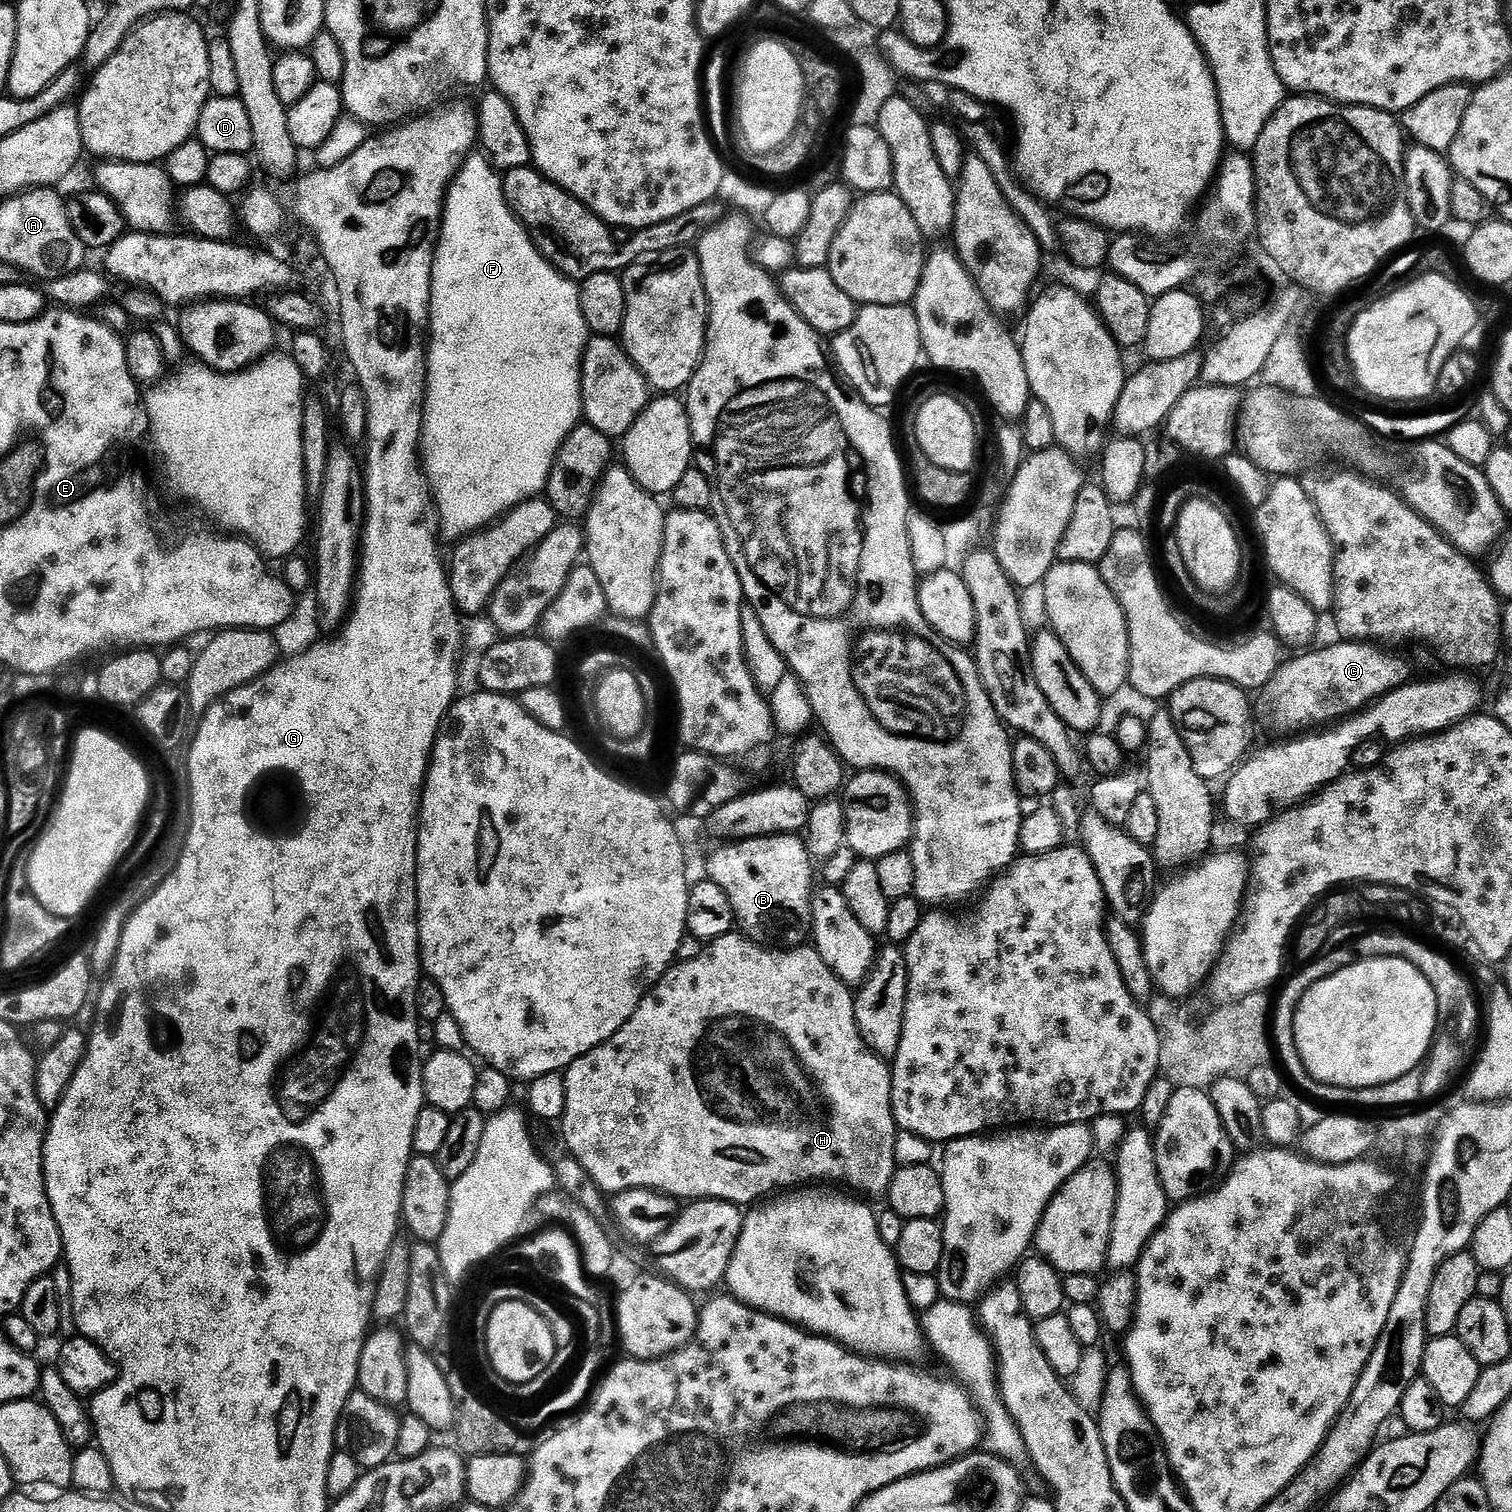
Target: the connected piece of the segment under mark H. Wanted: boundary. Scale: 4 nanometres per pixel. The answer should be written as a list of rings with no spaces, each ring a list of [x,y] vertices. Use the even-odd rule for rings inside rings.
[[[733,930],[711,941],[705,948],[708,949],[701,956],[681,959],[673,964],[645,996],[626,1026],[618,1030],[618,1034],[614,1034],[602,1046],[582,1054],[582,1058],[575,1060],[563,1073],[566,1082],[566,1110],[562,1117],[564,1140],[568,1143],[567,1151],[584,1168],[587,1179],[607,1194],[651,1188],[680,1202],[726,1200],[737,1206],[755,1205],[771,1197],[777,1190],[792,1190],[797,1186],[824,1182],[820,1180],[841,1180],[865,1192],[860,1193],[865,1197],[876,1196],[879,1192],[880,1195],[887,1193],[898,1167],[898,1125],[892,1112],[892,1070],[889,1061],[877,1056],[862,1038],[856,1021],[853,989],[836,977],[834,970],[826,966],[820,953],[812,946],[788,946],[781,950],[750,940]]]

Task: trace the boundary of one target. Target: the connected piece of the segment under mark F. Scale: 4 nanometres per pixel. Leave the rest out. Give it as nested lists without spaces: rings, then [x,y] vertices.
[[[472,154],[465,159],[464,164],[460,167],[459,172],[448,185],[448,194],[444,198],[444,214],[440,221],[440,235],[436,241],[436,256],[432,260],[432,289],[430,290],[430,306],[428,307],[428,332],[430,335],[426,340],[426,351],[428,354],[428,390],[424,393],[424,434],[422,437],[422,463],[424,471],[428,477],[428,483],[432,485],[432,495],[436,502],[436,510],[440,514],[440,522],[442,532],[445,537],[456,536],[455,538],[463,538],[473,532],[478,532],[482,528],[487,528],[489,524],[496,523],[505,512],[512,511],[526,500],[539,497],[541,493],[547,489],[548,475],[552,469],[554,458],[558,454],[558,450],[562,446],[562,442],[570,434],[570,430],[574,430],[577,424],[582,420],[582,405],[580,402],[580,367],[584,361],[584,347],[588,345],[590,333],[586,326],[586,318],[582,318],[582,306],[580,305],[580,289],[577,281],[570,280],[563,276],[547,260],[546,257],[537,248],[536,243],[532,241],[528,235],[527,228],[520,223],[516,213],[513,212],[511,206],[508,205],[508,198],[504,193],[504,176],[494,167],[492,161],[487,155]]]

